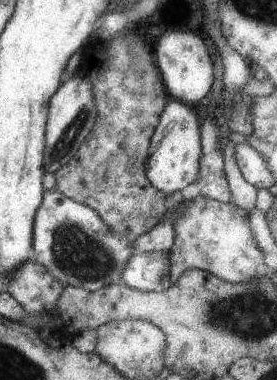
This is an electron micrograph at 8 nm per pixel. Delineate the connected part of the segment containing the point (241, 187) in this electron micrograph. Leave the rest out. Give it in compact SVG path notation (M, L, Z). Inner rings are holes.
M227 140L227 143L223 143L222 154L224 158L224 172L226 182L231 194L231 203L243 210L249 210L254 208L257 189L250 186L243 178L235 164L233 158L232 143Z

